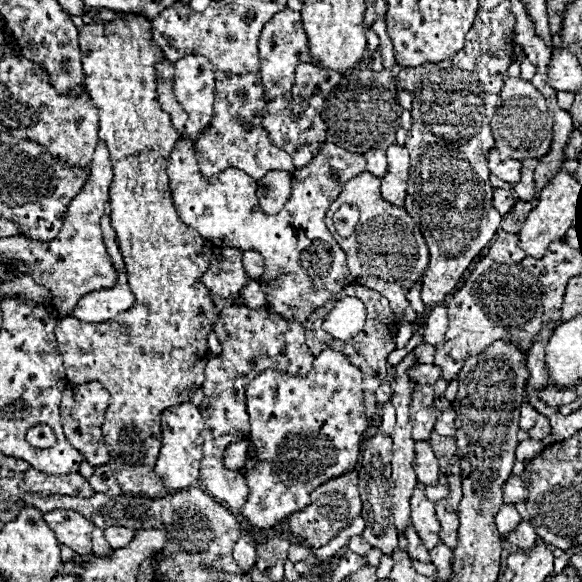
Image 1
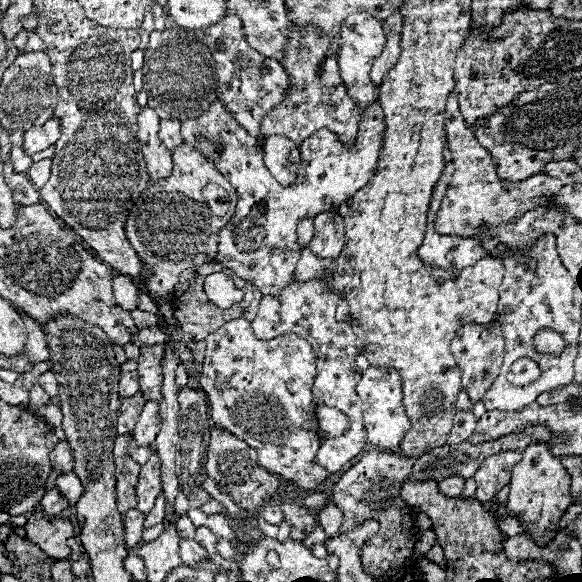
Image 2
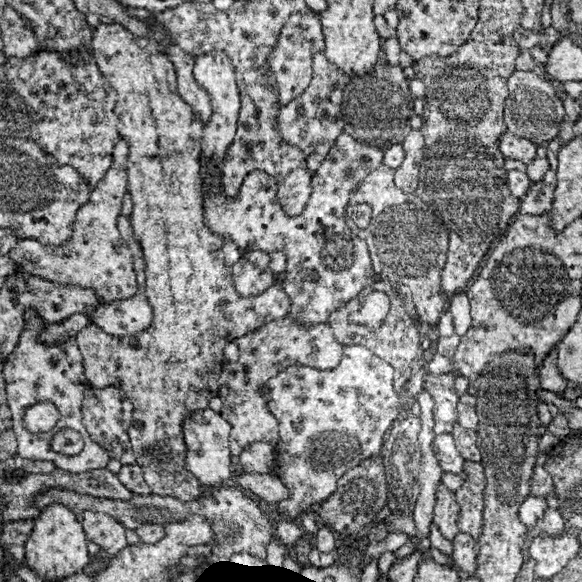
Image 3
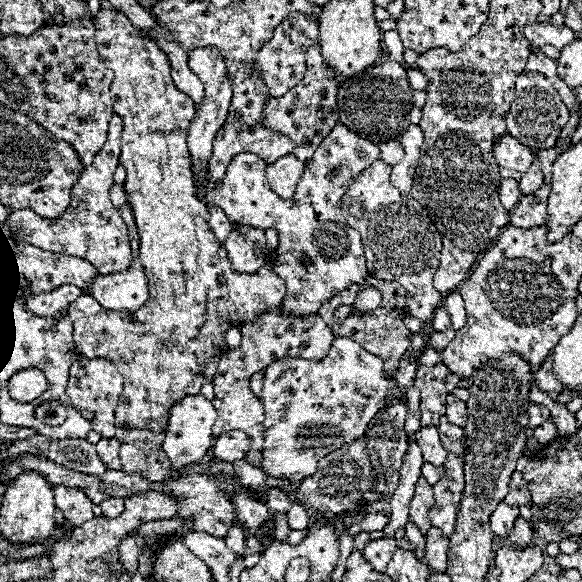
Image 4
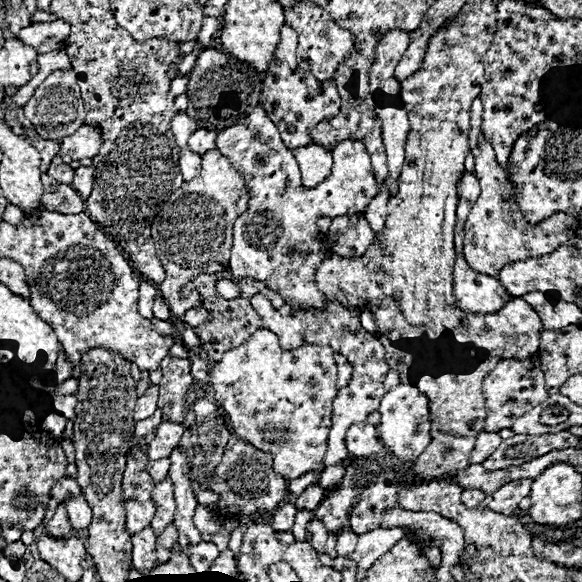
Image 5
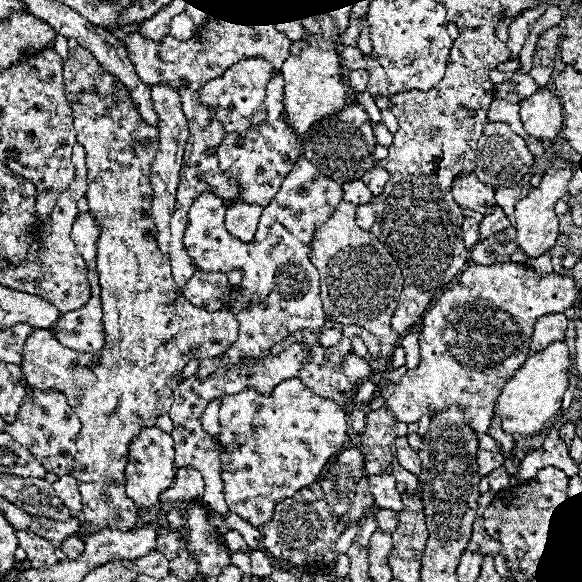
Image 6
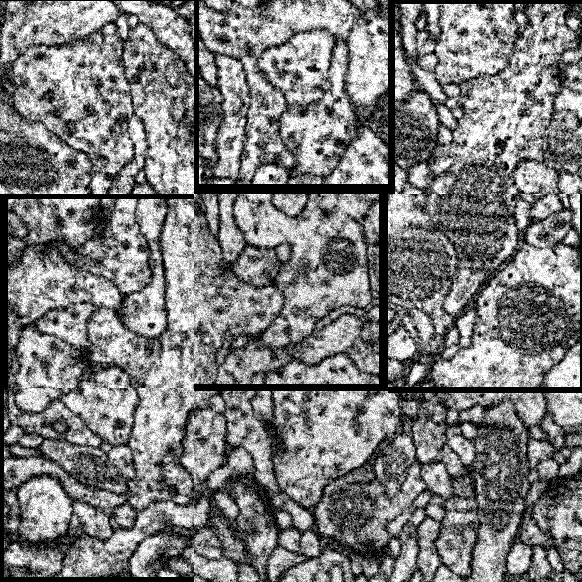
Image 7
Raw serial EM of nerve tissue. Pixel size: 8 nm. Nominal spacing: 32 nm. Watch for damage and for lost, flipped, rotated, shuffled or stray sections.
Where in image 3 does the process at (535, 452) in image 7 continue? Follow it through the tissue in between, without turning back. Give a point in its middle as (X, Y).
(547, 412)

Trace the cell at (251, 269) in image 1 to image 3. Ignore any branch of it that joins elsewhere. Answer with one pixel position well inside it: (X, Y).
(279, 261)

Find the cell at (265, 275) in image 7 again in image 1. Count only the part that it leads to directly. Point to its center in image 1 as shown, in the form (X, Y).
(253, 341)

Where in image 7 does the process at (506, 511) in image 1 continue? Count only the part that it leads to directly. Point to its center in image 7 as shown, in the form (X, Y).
(519, 558)

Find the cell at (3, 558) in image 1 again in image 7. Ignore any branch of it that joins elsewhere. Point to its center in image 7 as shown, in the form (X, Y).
(46, 509)

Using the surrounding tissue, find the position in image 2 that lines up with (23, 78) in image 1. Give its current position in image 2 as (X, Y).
(525, 31)

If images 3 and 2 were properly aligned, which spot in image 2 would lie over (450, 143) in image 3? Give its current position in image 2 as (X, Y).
(110, 123)

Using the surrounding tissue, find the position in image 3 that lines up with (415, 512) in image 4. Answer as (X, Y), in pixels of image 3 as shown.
(439, 521)

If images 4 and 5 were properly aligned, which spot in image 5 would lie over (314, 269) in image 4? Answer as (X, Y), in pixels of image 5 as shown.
(283, 259)

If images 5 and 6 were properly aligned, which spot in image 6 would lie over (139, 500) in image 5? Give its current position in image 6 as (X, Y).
(406, 553)

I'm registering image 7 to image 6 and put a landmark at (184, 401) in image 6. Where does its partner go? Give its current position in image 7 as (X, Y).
(228, 376)

